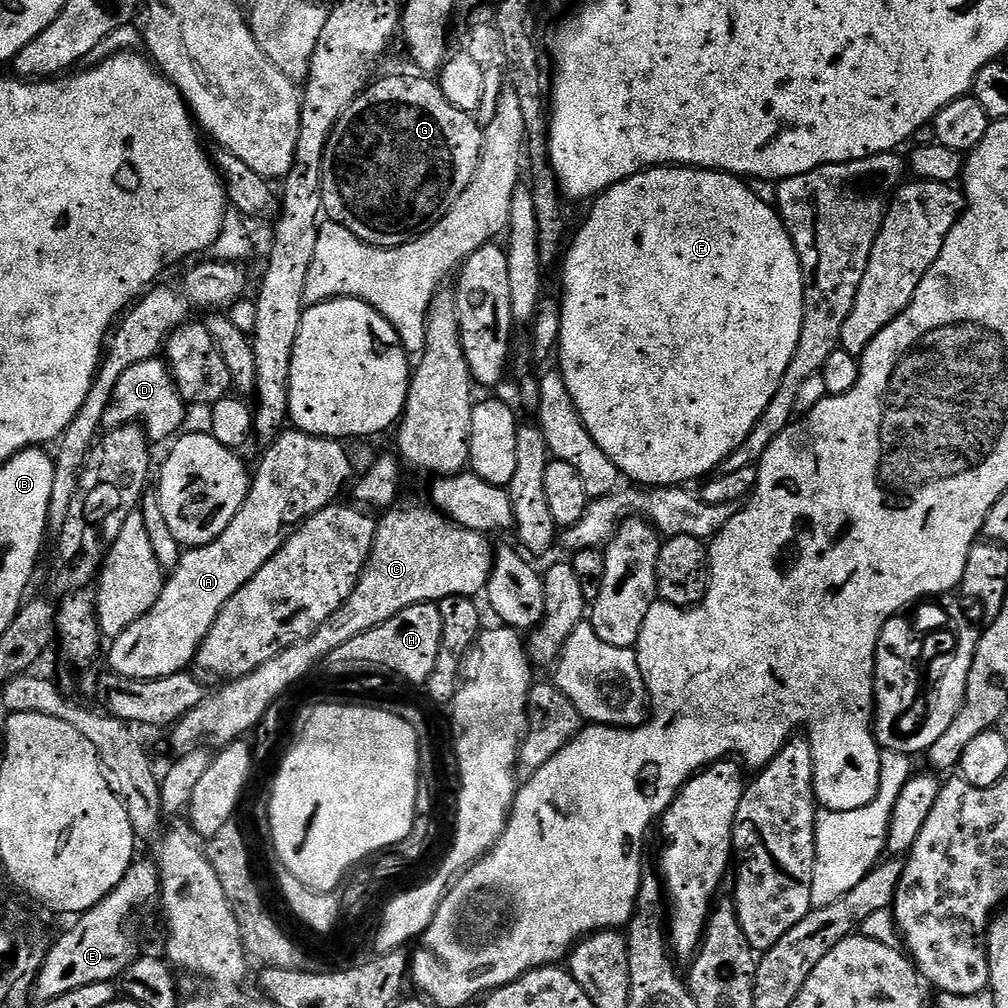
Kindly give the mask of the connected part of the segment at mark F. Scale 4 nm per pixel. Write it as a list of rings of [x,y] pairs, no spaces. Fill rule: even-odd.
[[[645,168],[591,201],[592,209],[584,225],[577,230],[573,240],[571,237],[563,253],[564,300],[560,309],[558,371],[566,382],[566,390],[570,390],[570,398],[574,398],[574,406],[586,430],[590,430],[590,438],[594,438],[594,442],[602,446],[606,458],[618,466],[621,477],[628,479],[629,476],[633,485],[648,488],[684,486],[689,483],[687,480],[715,473],[720,463],[746,442],[750,430],[754,430],[758,418],[762,418],[766,406],[770,406],[770,398],[778,394],[782,374],[786,374],[786,366],[790,366],[790,358],[794,358],[804,317],[804,275],[800,269],[800,256],[779,211],[744,184],[747,183],[731,172],[717,172],[711,168]]]

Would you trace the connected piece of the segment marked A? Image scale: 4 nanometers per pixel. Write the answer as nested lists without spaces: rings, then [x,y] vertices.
[[[299,430],[288,431],[281,431],[265,447],[268,449],[265,450],[260,465],[254,468],[248,497],[242,510],[234,514],[234,522],[230,522],[230,526],[226,526],[226,530],[222,530],[222,534],[214,542],[201,548],[187,549],[181,555],[178,566],[171,569],[170,575],[165,579],[164,589],[155,606],[111,641],[108,664],[115,675],[125,676],[128,680],[157,680],[185,671],[195,661],[200,643],[214,626],[226,602],[230,602],[230,598],[234,598],[234,594],[238,594],[238,590],[242,590],[242,586],[246,586],[246,582],[250,582],[250,578],[254,578],[254,574],[258,574],[258,570],[262,570],[262,566],[266,566],[266,562],[270,562],[270,558],[278,554],[290,530],[299,528],[318,510],[337,503],[339,496],[336,495],[343,490],[348,479],[353,479],[352,460],[344,449],[347,447],[338,440],[312,436]]]

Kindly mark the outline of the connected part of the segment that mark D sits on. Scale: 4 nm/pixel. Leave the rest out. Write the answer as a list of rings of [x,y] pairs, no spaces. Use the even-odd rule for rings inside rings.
[[[157,358],[138,362],[138,366],[130,366],[130,370],[126,370],[122,378],[118,378],[118,386],[114,386],[110,406],[106,406],[103,427],[111,430],[121,428],[123,424],[139,422],[148,433],[149,441],[171,441],[183,429],[185,411],[186,401],[180,396],[167,363]]]

